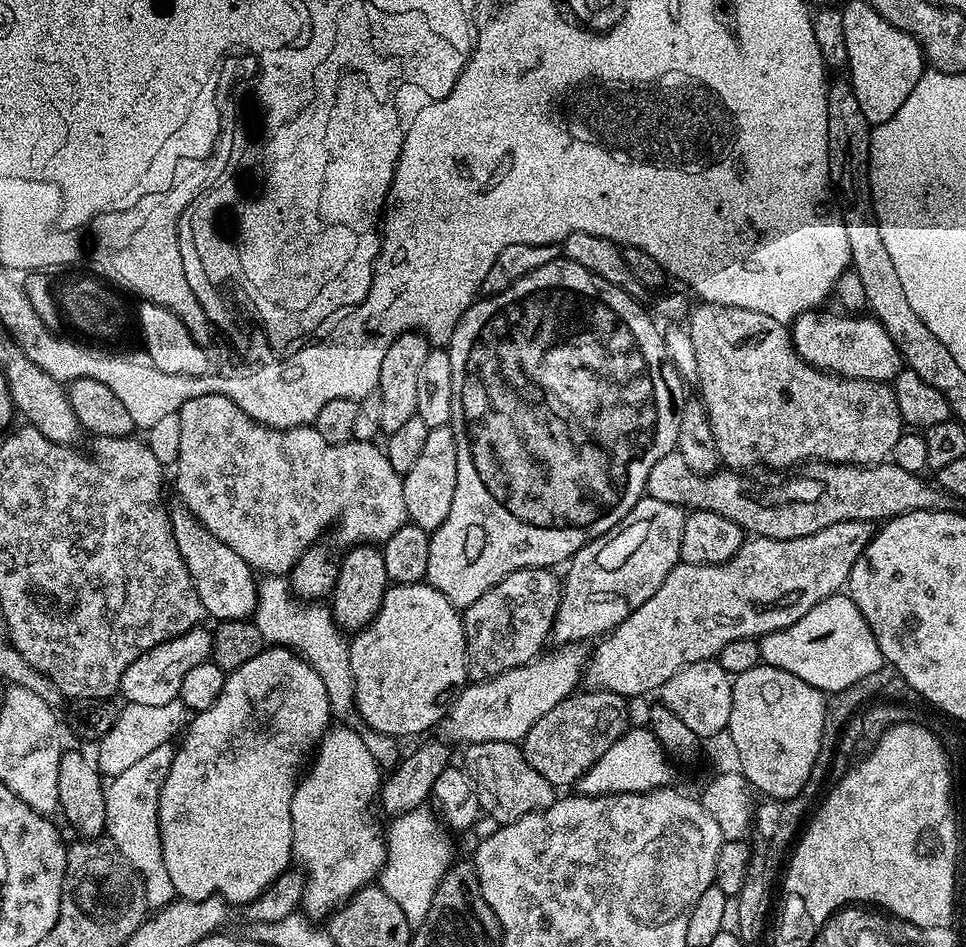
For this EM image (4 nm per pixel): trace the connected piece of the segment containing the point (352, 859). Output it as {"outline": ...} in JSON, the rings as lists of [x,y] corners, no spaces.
{"outline":[[[332,726],[321,736],[310,767],[296,785],[290,802],[292,859],[304,871],[298,904],[309,921],[323,921],[359,888],[373,883],[384,867],[386,840],[382,828],[372,824],[372,804],[374,808],[382,783],[380,772],[381,765],[366,750],[359,731]]]}

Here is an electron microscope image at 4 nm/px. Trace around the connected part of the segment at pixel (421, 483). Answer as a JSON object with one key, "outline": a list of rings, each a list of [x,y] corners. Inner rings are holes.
{"outline":[[[448,424],[428,430],[422,451],[403,477],[409,521],[430,534],[446,520],[450,502],[454,502],[454,482],[458,482],[458,446]]]}

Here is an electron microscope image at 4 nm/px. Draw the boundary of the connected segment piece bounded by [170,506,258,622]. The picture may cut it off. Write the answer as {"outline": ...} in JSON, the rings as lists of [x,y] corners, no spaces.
{"outline":[[[183,506],[173,507],[170,515],[172,517],[174,540],[178,542],[178,550],[190,570],[190,578],[194,582],[194,590],[198,590],[200,605],[203,606],[205,613],[207,613],[209,617],[212,615],[214,618],[213,621],[216,622],[222,620],[249,619],[258,608],[258,580],[254,575],[253,568],[242,558],[238,558],[238,554],[234,554],[234,550],[230,550],[230,546],[218,542],[218,538],[214,538],[214,534],[210,534],[210,530],[206,530],[202,527],[202,525],[193,518],[187,508]]]}

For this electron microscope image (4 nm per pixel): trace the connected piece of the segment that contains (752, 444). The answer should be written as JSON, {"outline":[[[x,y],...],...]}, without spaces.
{"outline":[[[700,302],[697,305],[697,308],[692,312],[692,317],[686,321],[688,333],[694,342],[696,361],[698,362],[695,383],[700,384],[698,396],[704,405],[705,411],[708,412],[708,421],[712,427],[716,444],[715,451],[723,463],[724,460],[728,463],[725,465],[729,469],[745,470],[744,468],[750,467],[755,462],[756,456],[762,463],[769,464],[772,468],[788,468],[791,464],[799,466],[814,460],[826,460],[830,464],[879,464],[891,457],[892,451],[895,450],[895,444],[902,435],[902,421],[895,391],[887,383],[878,380],[849,380],[818,369],[812,364],[807,364],[796,352],[796,345],[792,342],[789,329],[784,326],[777,326],[773,321],[769,320],[766,314],[758,314],[745,308],[731,308],[725,304]]]}

